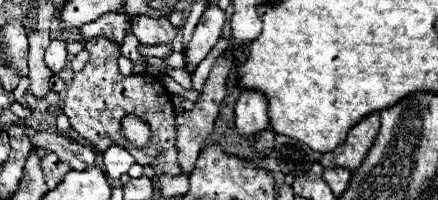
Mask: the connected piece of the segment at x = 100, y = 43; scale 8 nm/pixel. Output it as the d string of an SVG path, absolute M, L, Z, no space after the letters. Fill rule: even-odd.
M92 38L86 42L86 50L90 52L88 64L74 74L72 84L66 90L64 98L64 114L68 116L70 124L74 124L74 130L92 142L92 146L100 152L104 152L110 146L122 146L126 148L134 160L142 166L152 166L156 170L156 176L152 178L154 184L158 184L158 176L162 172L178 176L178 152L176 152L176 112L172 106L172 96L166 92L166 88L158 82L158 78L150 74L140 76L122 76L118 72L118 58L120 48L118 44L106 40L106 38ZM126 114L136 114L140 120L144 120L150 130L150 142L142 148L136 148L128 138L122 136L122 118Z

